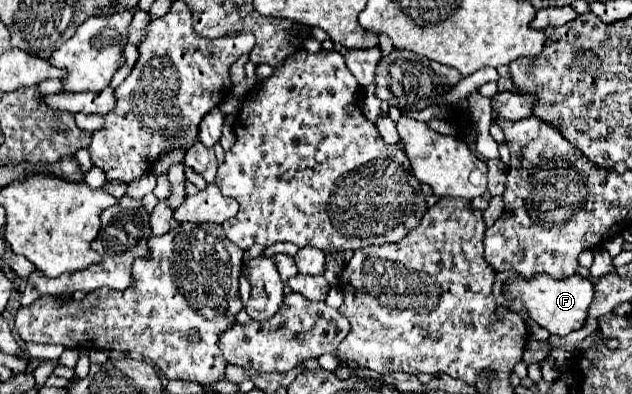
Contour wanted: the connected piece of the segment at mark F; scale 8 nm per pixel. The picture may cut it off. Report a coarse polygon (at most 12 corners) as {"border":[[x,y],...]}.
{"border":[[520,277],[504,295],[520,297],[532,321],[564,337],[584,327],[594,283]]}

